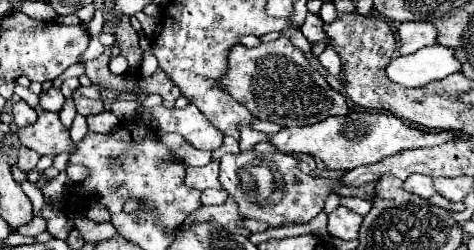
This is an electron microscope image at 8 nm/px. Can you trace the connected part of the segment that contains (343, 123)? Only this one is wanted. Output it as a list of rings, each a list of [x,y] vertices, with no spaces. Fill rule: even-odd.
[[[350,111],[344,117],[328,117],[316,125],[306,127],[284,127],[278,133],[270,135],[270,143],[286,153],[308,153],[324,161],[324,165],[332,171],[350,171],[360,165],[378,163],[388,155],[400,153],[404,149],[418,149],[418,147],[432,147],[442,145],[446,141],[458,139],[456,133],[434,133],[422,131],[416,127],[406,125],[402,119],[386,113],[366,113],[366,111]]]

